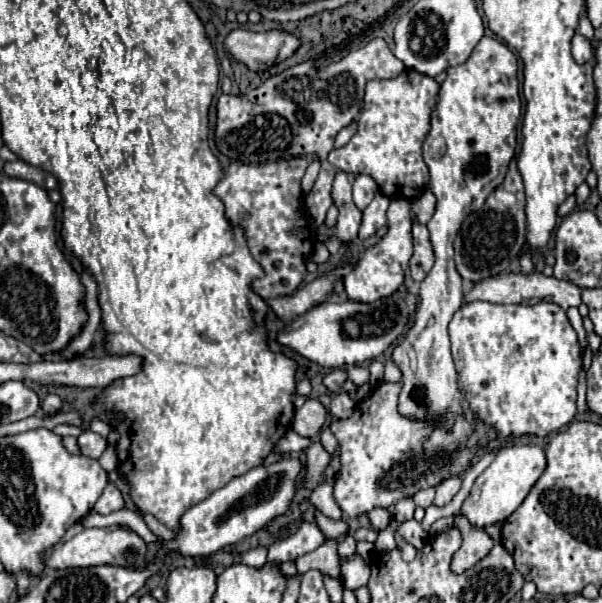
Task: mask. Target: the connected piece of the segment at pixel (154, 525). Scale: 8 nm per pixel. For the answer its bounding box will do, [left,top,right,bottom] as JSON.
[143,514,175,540]

